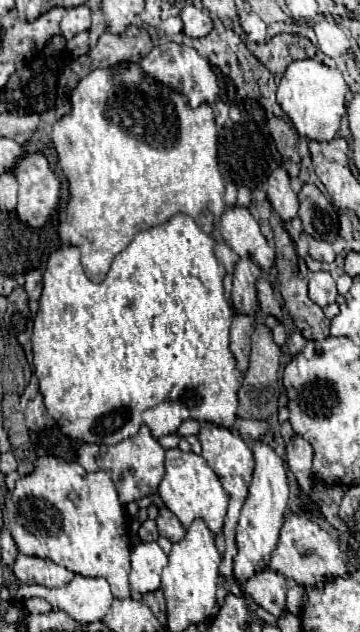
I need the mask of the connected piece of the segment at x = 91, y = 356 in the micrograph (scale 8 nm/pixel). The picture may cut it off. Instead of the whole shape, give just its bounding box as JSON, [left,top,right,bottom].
[31,215,243,445]

